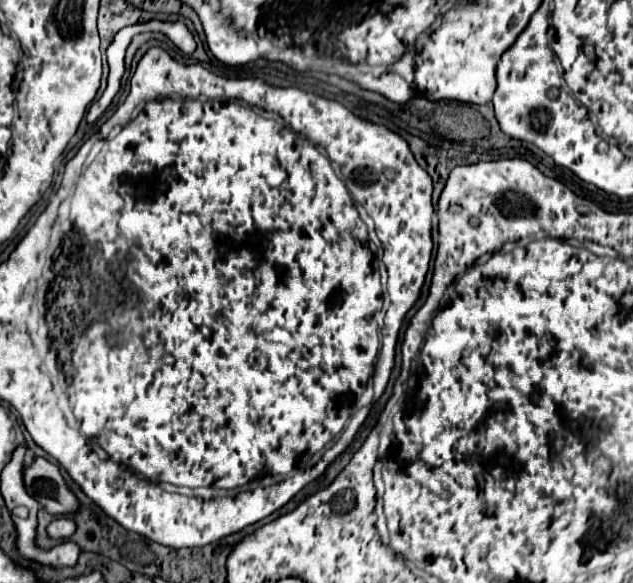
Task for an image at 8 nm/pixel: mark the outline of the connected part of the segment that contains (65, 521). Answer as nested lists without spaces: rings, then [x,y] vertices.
[[[58,518],[50,522],[46,528],[48,536],[54,540],[68,540],[74,534],[74,530],[76,530],[76,524],[70,518]]]

